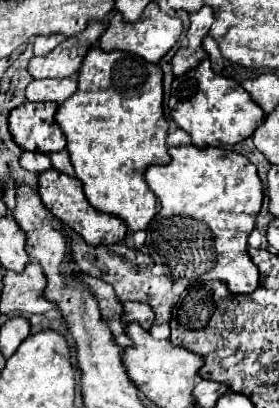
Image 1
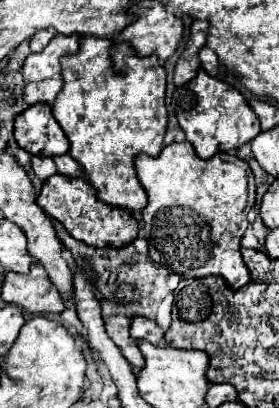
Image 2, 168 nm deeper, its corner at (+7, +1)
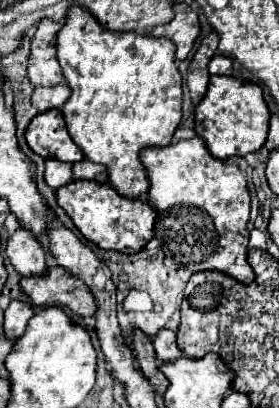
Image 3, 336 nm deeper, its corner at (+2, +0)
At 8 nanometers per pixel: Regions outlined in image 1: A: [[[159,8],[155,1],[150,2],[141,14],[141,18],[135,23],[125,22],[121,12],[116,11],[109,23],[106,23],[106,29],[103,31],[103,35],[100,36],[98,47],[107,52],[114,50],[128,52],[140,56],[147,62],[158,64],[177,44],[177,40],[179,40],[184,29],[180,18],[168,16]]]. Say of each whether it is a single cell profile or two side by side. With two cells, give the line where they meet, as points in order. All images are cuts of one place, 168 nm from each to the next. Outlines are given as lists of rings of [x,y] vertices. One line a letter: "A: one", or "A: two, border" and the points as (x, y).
A: one

